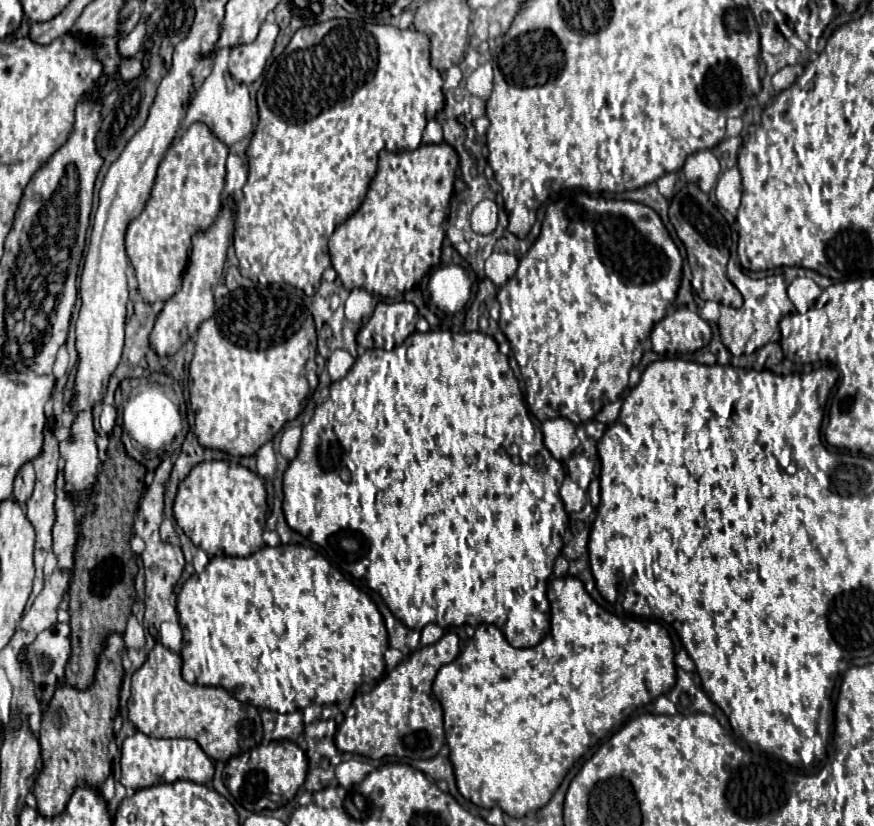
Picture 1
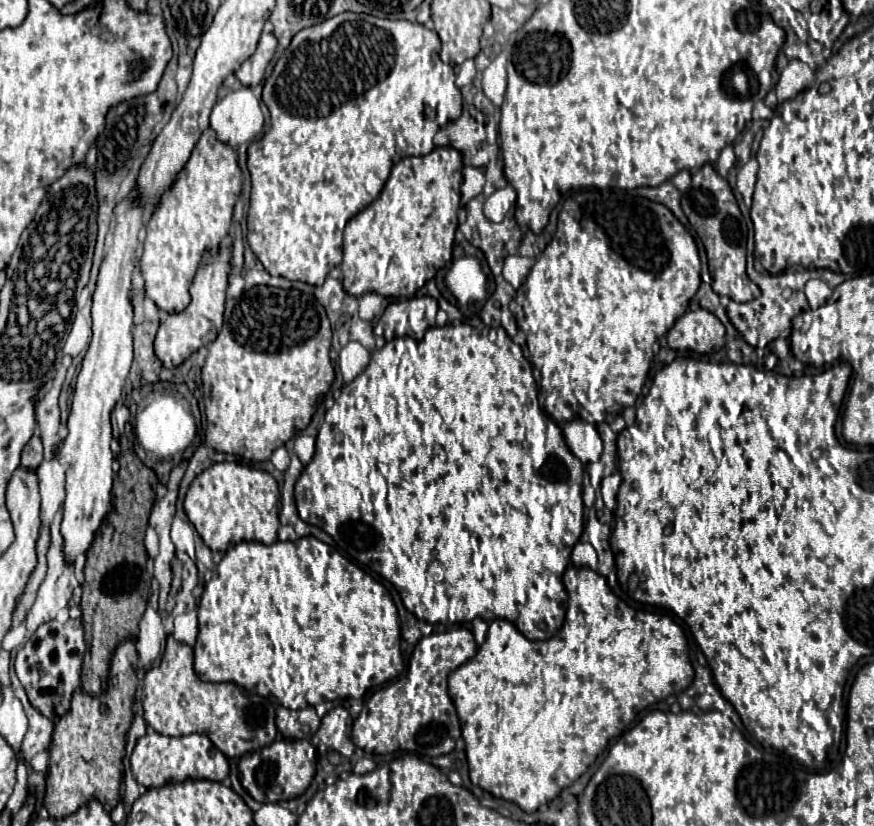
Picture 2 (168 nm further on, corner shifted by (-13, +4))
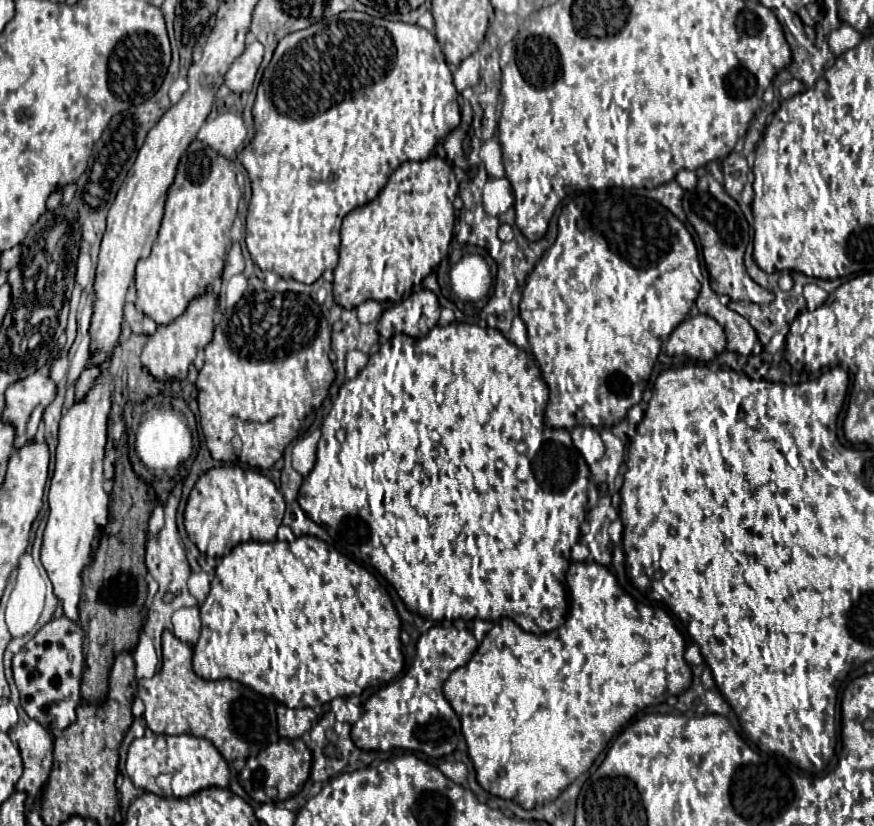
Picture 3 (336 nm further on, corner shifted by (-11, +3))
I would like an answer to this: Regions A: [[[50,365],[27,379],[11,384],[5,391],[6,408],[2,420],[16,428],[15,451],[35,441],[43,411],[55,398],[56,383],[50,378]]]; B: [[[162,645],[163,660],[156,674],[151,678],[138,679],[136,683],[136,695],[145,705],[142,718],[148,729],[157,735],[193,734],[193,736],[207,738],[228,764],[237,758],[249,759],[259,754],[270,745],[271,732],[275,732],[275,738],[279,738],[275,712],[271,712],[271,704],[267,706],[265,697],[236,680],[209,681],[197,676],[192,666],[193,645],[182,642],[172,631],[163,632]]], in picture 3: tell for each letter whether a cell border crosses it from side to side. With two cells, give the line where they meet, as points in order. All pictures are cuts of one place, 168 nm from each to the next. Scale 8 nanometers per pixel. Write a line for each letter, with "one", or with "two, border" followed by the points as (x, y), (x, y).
A: one
B: one

